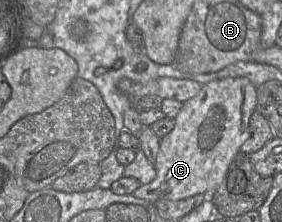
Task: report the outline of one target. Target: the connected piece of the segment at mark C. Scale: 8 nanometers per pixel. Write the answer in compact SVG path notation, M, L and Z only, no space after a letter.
M245 77L223 78L201 85L200 92L183 103L173 130L159 141L155 179L140 185L131 195L148 203L211 195L249 136L250 117L256 111L256 88Z

